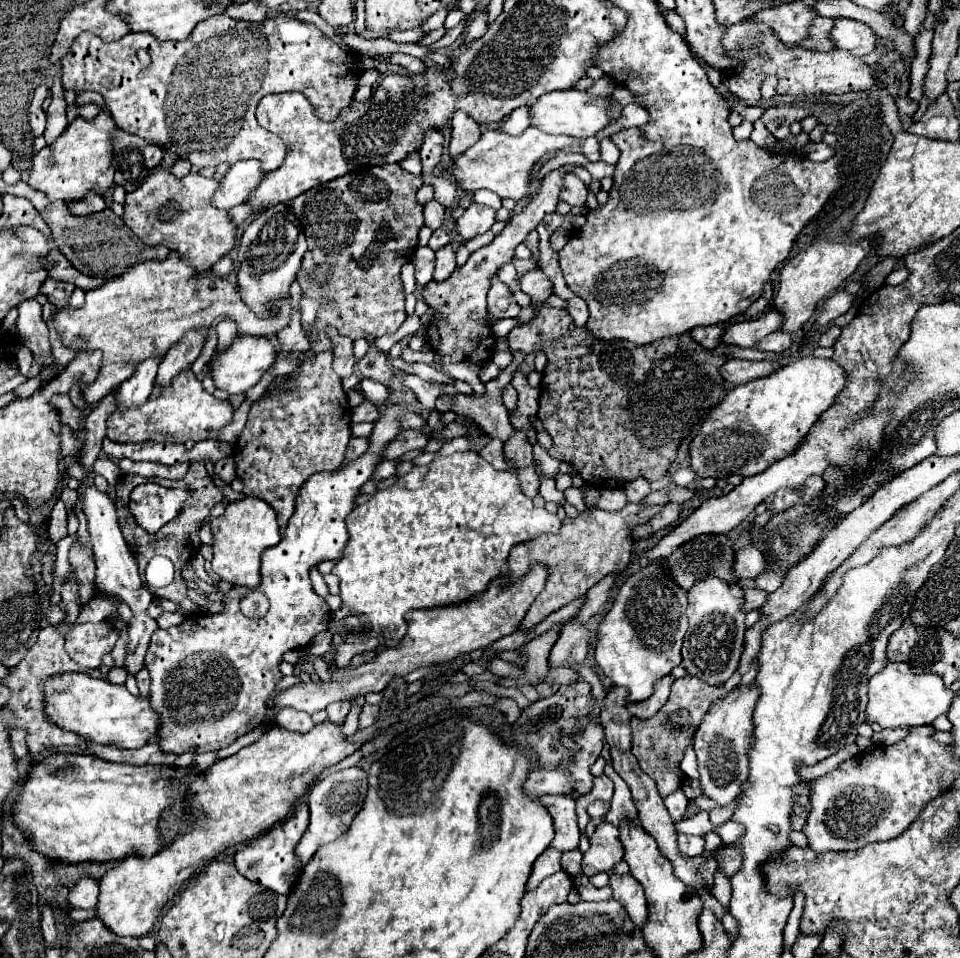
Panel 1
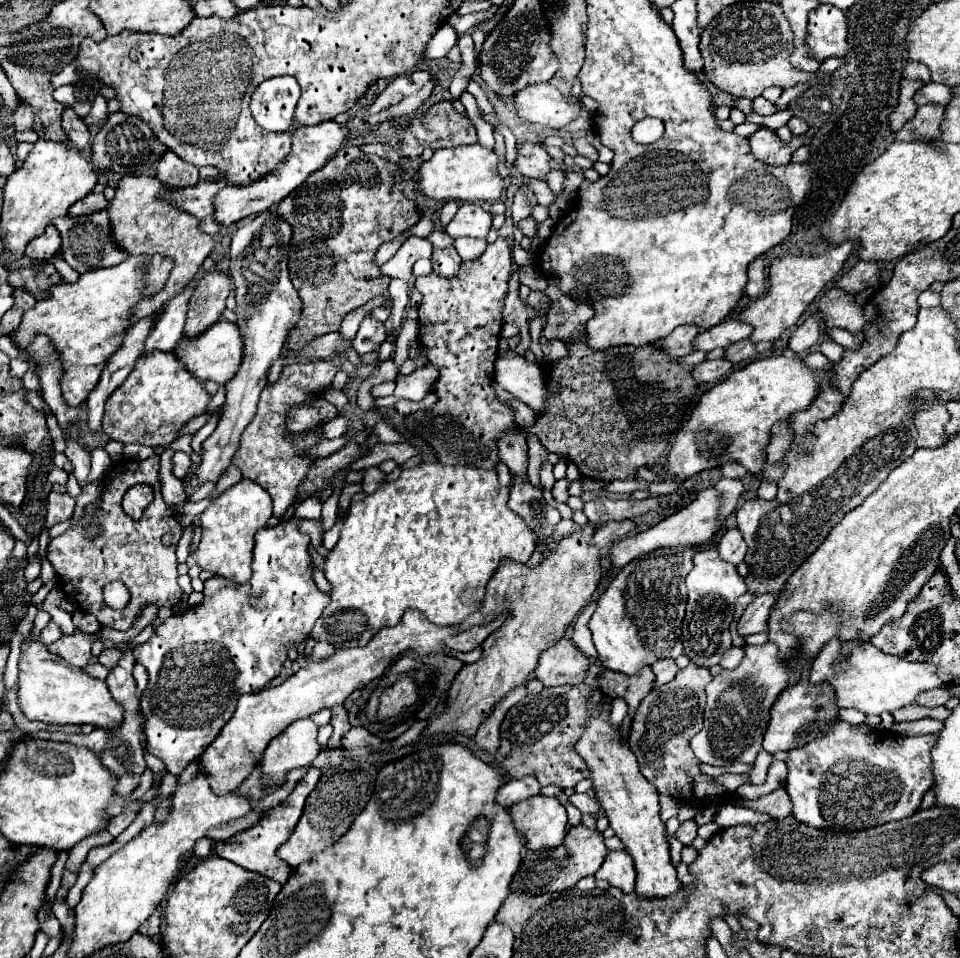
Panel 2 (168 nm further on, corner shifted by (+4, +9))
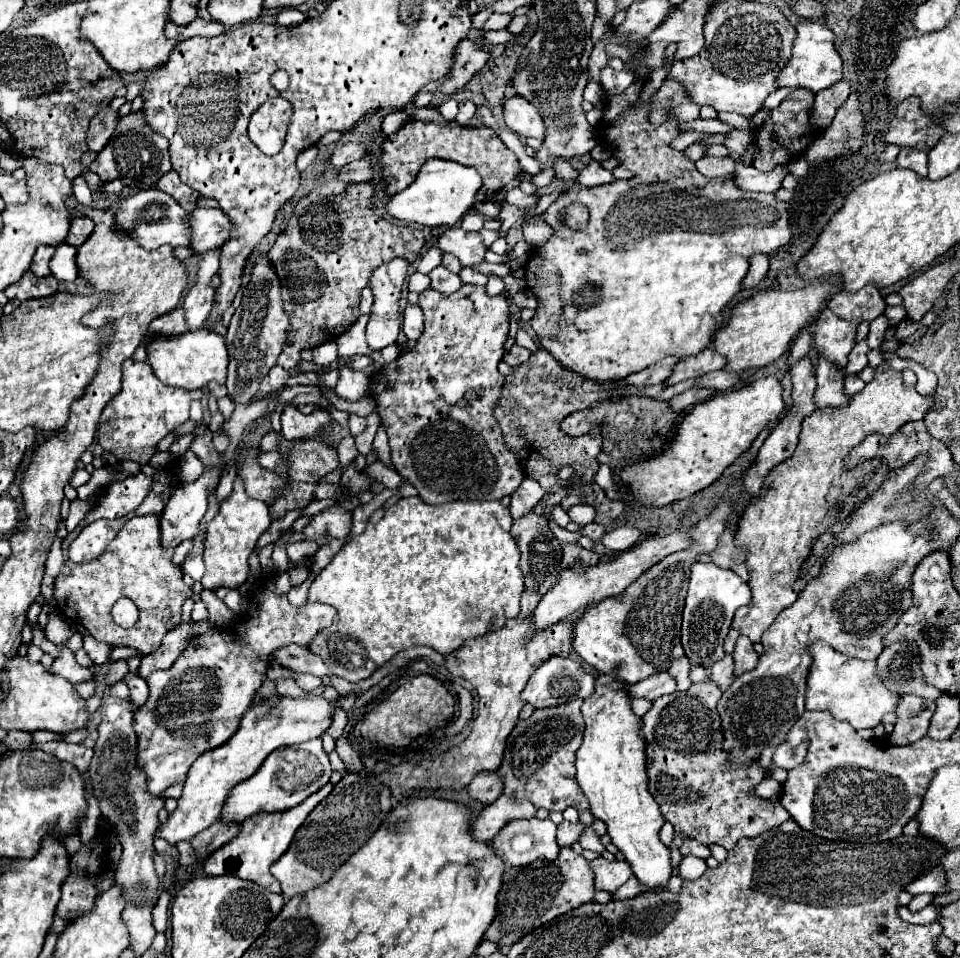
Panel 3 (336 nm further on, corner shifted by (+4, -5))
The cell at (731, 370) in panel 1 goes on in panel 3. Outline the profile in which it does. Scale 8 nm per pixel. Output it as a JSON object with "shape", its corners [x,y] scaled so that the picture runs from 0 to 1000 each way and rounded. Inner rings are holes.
{"shape":[[[722,404],[722,406],[716,406],[716,408],[711,408],[709,412],[701,414],[701,416],[697,419],[697,423],[699,423],[703,429],[714,429],[714,427],[718,427],[718,425],[724,423],[724,421],[730,421],[730,419],[741,416],[745,410],[747,410],[747,408],[743,408],[743,406]]]}

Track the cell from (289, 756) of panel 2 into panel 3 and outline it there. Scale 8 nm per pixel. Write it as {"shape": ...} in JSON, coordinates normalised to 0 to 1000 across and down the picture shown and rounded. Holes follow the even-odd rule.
{"shape":[[[322,771],[318,776],[309,776],[303,780],[291,780],[276,792],[276,796],[270,801],[270,805],[257,813],[255,817],[249,817],[243,824],[243,830],[234,836],[230,855],[239,859],[251,859],[253,855],[270,849],[270,847],[299,847],[314,836],[318,836],[324,828],[332,826],[339,817],[343,817],[345,799],[341,792],[341,786],[336,784],[334,771]]]}

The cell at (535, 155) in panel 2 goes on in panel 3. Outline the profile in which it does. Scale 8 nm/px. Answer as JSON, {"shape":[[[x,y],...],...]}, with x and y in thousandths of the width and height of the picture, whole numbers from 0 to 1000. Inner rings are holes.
{"shape":[[[426,126],[411,141],[401,143],[397,156],[399,156],[399,160],[397,160],[399,185],[397,187],[401,189],[401,197],[405,201],[416,201],[422,195],[426,195],[426,191],[430,191],[434,178],[439,176],[439,172],[447,164],[468,166],[468,168],[476,168],[480,172],[497,174],[499,183],[503,185],[503,195],[497,201],[497,210],[509,210],[514,199],[524,197],[530,189],[539,187],[541,181],[545,178],[543,172],[541,172],[541,166],[536,164],[536,160],[532,156],[528,156],[526,149],[509,133],[501,133],[501,135],[493,135],[493,133],[466,135],[466,133],[455,133],[455,130],[449,130],[449,128],[441,128],[441,126]]]}

